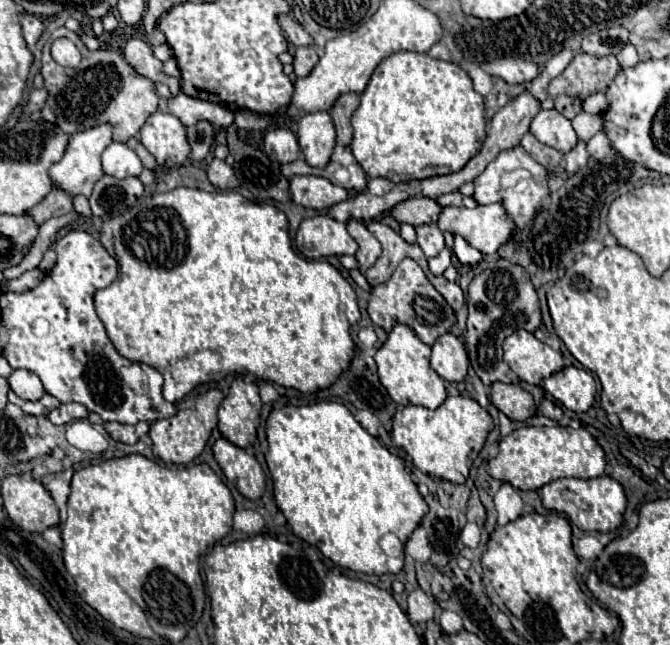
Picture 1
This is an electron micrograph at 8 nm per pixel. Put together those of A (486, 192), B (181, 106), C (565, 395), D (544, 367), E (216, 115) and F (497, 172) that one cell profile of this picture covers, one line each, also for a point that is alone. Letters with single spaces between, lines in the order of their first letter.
A F
B E
C
D

